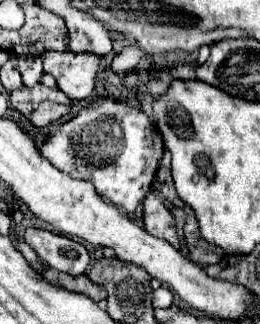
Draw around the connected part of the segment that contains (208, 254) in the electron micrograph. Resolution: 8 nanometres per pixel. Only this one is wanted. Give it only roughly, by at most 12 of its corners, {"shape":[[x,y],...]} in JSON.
{"shape":[[186,212],[190,260],[198,266],[218,264],[224,250],[202,240],[194,212]]}

